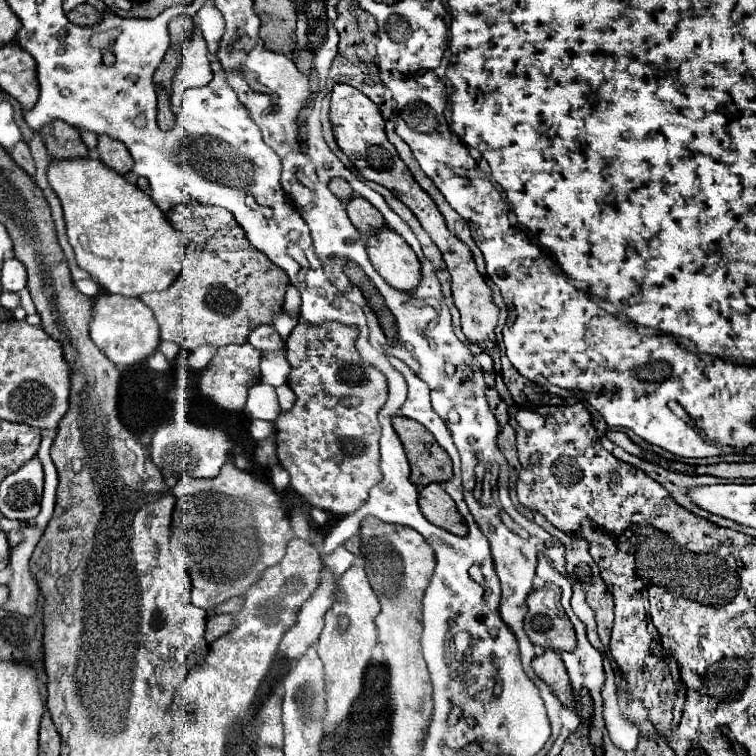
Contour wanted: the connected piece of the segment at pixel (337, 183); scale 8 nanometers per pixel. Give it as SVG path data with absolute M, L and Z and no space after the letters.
M336 177L336 179L332 179L332 181L330 181L330 191L332 191L332 193L334 193L334 195L344 203L344 205L354 197L352 187L350 187L350 185L348 185L348 181L344 181L342 177L340 177L340 179Z

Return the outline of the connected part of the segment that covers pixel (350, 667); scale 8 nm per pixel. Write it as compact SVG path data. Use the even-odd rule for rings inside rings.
M354 565L338 579L336 601L332 609L326 613L326 625L318 639L318 655L324 663L324 699L326 699L326 715L324 715L324 733L336 731L336 727L348 717L352 703L358 699L364 687L364 669L372 657L372 649L376 645L376 615L380 613L380 603L376 593L372 591L368 577L362 567Z

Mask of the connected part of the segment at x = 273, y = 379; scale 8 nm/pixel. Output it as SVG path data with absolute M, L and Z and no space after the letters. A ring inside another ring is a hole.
M264 353L260 369L262 369L262 381L272 387L284 385L290 375L290 365L284 353Z

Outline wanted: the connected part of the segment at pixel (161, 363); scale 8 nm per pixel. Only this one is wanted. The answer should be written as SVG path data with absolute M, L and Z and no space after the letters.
M156 349L148 359L146 359L146 363L148 363L148 367L150 369L154 369L154 371L168 371L168 361L166 361L166 357L164 357L164 353L160 351L160 349Z

